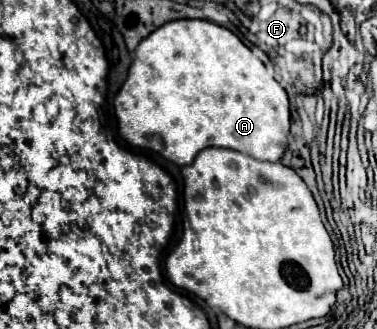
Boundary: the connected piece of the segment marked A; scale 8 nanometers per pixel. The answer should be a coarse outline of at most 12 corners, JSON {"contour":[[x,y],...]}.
{"contour":[[173,20],[113,106],[177,166],[279,162],[285,90],[233,32]]}

